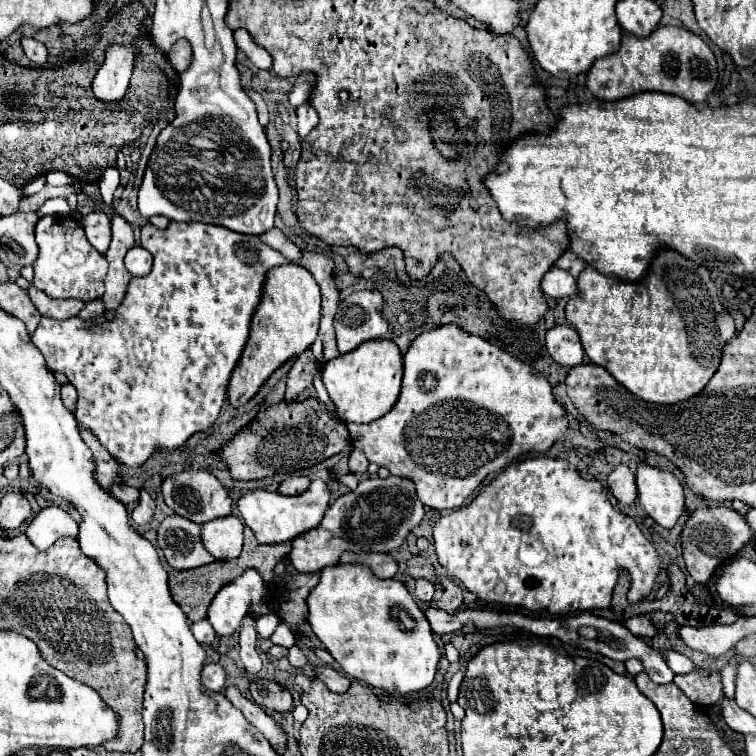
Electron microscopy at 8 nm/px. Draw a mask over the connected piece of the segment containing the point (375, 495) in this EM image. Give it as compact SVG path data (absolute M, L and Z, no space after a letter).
M389 476L385 480L363 480L355 490L343 494L335 504L329 506L317 530L311 530L309 534L293 540L291 558L295 562L295 570L311 574L327 566L335 566L339 564L339 556L343 552L359 554L365 550L393 554L403 546L409 532L423 520L423 508L425 506L419 502L415 486L413 482L409 482L409 478Z

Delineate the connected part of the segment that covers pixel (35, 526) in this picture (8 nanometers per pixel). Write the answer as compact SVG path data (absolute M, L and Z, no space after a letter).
M49 506L39 512L39 516L33 518L33 522L25 528L25 536L39 548L47 550L59 536L77 536L77 522L69 518L67 512L63 512L57 506Z

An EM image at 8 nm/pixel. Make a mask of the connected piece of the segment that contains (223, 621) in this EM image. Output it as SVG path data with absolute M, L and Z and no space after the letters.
M247 570L241 578L219 590L209 606L207 620L219 636L231 636L239 628L243 616L261 616L269 610L265 592L267 588L257 570Z

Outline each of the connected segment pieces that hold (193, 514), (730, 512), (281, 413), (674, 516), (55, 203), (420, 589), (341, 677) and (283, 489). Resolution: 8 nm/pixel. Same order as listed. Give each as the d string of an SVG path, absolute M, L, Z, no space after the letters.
M183 470L183 472L175 472L175 474L167 476L163 480L161 494L163 494L165 504L175 514L179 514L179 516L183 516L191 522L197 522L197 524L203 524L203 522L209 522L209 520L223 518L223 516L231 514L229 494L221 486L221 482L207 470L195 470L195 472L193 470Z
M717 506L717 508L697 508L687 518L683 532L681 532L681 548L687 572L699 584L707 582L719 564L733 558L749 540L753 538L751 528L747 526L745 518L737 514L733 508Z
M307 398L303 402L293 402L293 404L285 404L279 402L275 406L271 406L267 412L259 414L257 420L253 420L249 426L241 428L221 450L221 456L225 460L225 464L229 466L229 472L235 480L257 480L257 478L265 478L265 476L273 476L273 474L289 474L291 470L303 470L309 466L315 466L317 462L323 462L335 454L339 454L341 450L345 450L345 446L349 446L349 430L345 424L339 424L339 420L331 418L327 408L317 402L315 398Z
M639 458L635 478L639 502L645 514L663 528L673 528L685 508L683 486L675 474L659 466L651 466L647 458Z
M51 198L47 200L39 210L37 210L37 216L43 218L43 216L67 216L69 214L69 206L65 202L65 198Z
M419 578L417 580L417 588L415 588L415 594L421 602L431 602L433 600L433 594L435 594L435 586L433 582L425 580L425 578Z
M315 666L315 678L319 678L321 682L325 682L325 686L331 690L331 692L337 692L337 694L345 694L351 686L351 680L345 676L345 674L339 674L337 670L329 668L329 666Z
M301 476L301 478L289 478L289 480L285 480L285 482L279 484L277 492L283 494L283 496L297 496L297 494L301 494L307 486L309 486L309 478L303 478L303 476Z

